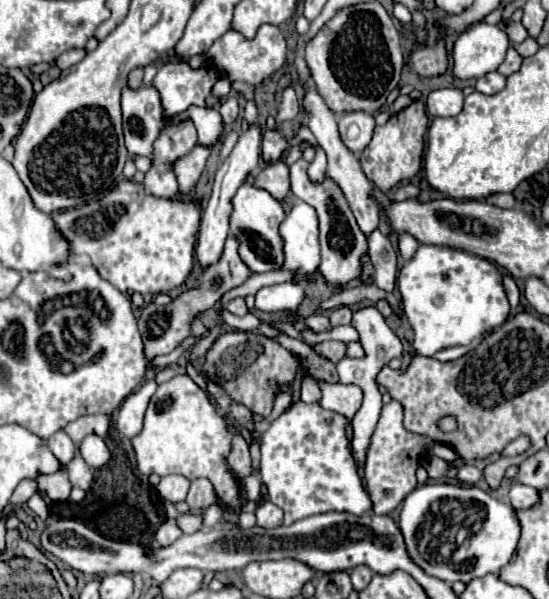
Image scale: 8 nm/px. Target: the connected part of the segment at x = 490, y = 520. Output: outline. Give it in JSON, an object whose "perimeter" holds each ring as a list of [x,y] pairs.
{"perimeter":[[[423,484],[415,488],[403,502],[399,516],[399,528],[405,536],[409,556],[417,566],[421,566],[429,576],[453,582],[471,582],[485,574],[499,572],[513,556],[517,542],[521,538],[521,526],[517,512],[511,504],[491,498],[487,492],[477,486],[459,486],[459,484]]]}

